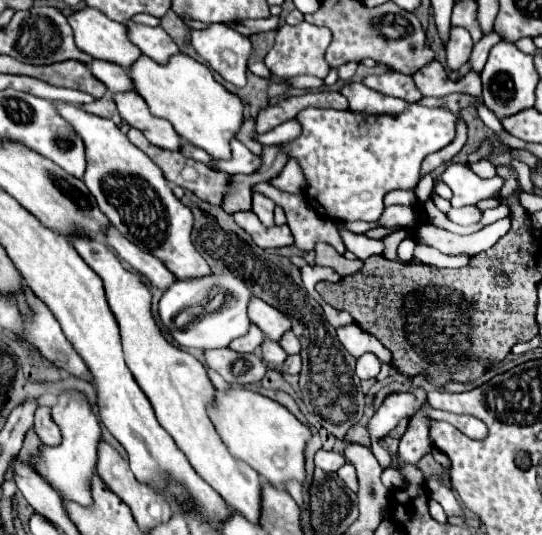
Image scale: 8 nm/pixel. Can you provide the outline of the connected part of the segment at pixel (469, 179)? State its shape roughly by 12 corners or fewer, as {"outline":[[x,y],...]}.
{"outline":[[451,164],[441,180],[453,190],[453,208],[499,192],[503,180],[479,178],[467,164]]}

